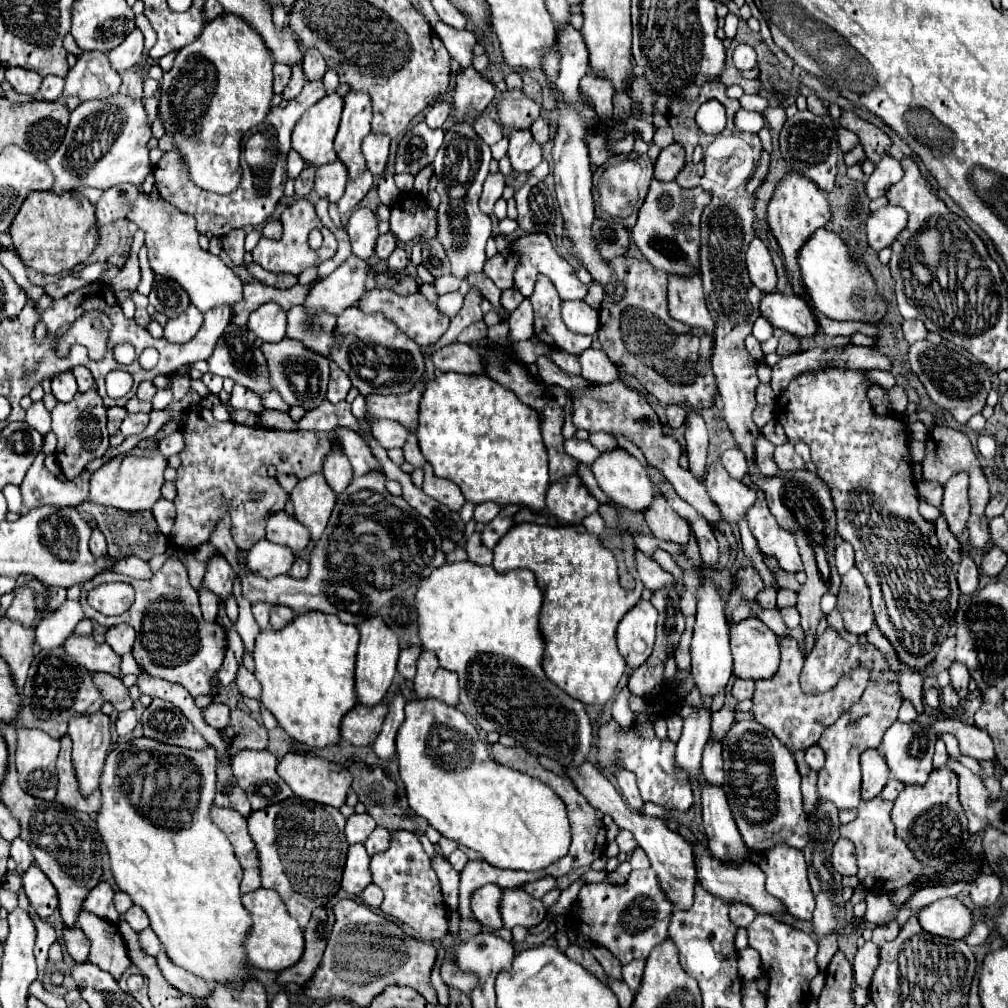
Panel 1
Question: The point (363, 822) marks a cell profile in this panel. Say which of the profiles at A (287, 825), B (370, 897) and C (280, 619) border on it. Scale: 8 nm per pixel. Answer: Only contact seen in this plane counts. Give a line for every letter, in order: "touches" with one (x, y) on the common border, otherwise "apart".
A: touches (344, 832)
B: apart
C: apart

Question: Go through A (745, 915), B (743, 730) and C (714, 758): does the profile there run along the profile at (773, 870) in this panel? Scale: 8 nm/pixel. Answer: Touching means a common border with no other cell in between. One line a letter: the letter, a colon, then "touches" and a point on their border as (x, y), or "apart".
A: apart
B: touches (784, 843)
C: apart

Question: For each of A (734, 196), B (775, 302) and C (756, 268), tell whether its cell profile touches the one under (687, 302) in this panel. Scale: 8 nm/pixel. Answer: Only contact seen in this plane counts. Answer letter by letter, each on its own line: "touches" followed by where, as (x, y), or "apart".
A: touches (707, 306)
B: apart
C: apart

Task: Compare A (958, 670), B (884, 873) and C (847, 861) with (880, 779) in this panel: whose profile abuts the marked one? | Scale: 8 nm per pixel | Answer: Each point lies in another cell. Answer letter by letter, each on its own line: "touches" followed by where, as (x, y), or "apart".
A: apart
B: touches (871, 798)
C: apart

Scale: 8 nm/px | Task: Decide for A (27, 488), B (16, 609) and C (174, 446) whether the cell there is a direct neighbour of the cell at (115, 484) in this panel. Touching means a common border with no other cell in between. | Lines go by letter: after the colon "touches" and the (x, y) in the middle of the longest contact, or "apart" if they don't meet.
A: touches (88, 487)
B: apart
C: touches (161, 455)

